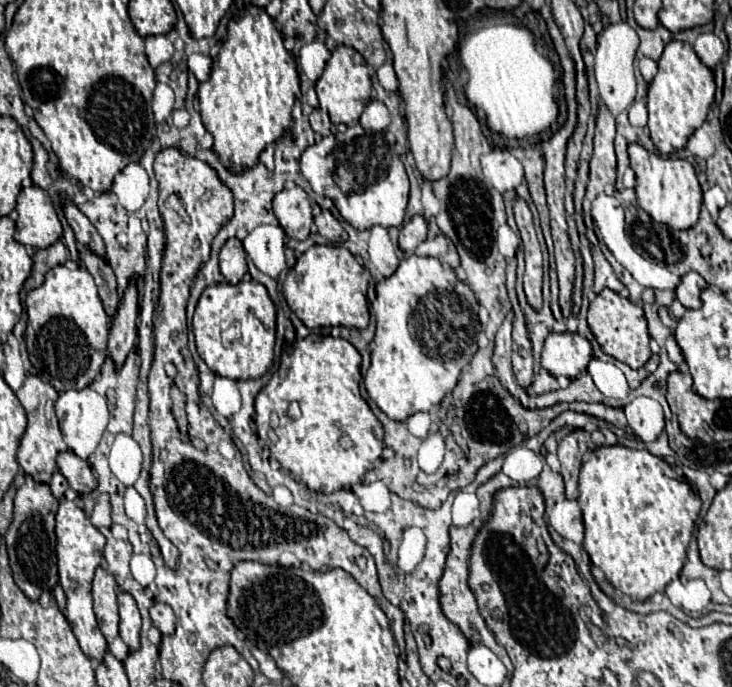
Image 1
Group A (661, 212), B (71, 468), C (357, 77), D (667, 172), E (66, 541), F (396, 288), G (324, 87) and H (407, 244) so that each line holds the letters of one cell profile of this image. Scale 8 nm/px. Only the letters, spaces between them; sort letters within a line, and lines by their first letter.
A D
B
C G
E
F
H

